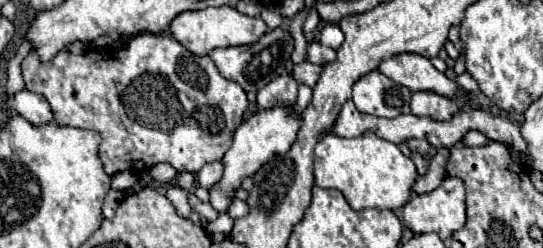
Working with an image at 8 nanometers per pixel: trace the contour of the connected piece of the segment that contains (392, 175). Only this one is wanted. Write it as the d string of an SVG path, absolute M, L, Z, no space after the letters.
M365 131L361 137L345 139L339 135L325 135L315 145L315 185L323 189L339 189L355 211L361 209L399 209L411 197L411 187L417 179L417 169L409 157L391 141Z

